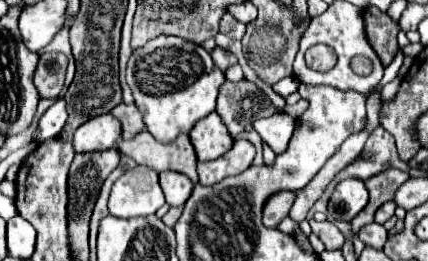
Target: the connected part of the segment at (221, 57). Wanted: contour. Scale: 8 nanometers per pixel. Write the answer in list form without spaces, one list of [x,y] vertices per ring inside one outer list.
[[[215,48],[215,50],[211,52],[211,58],[213,58],[215,66],[217,66],[221,72],[227,72],[227,68],[229,68],[229,66],[237,64],[235,54],[229,54],[229,52],[227,52],[227,50],[223,50],[223,48]]]

